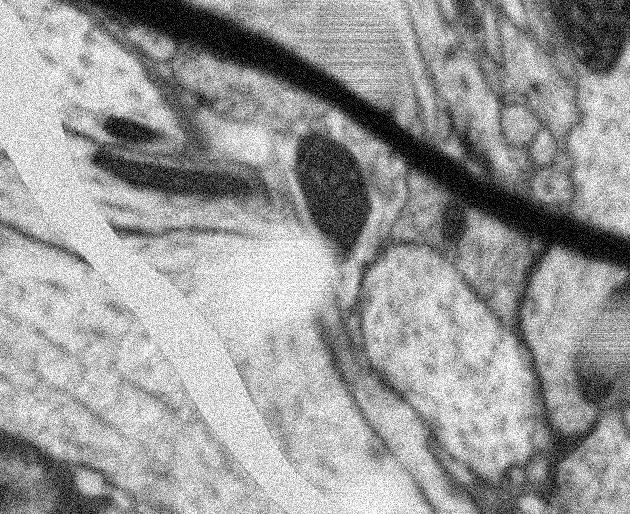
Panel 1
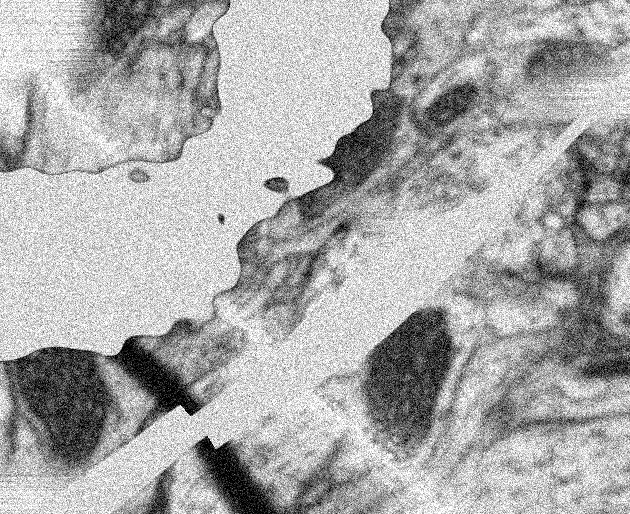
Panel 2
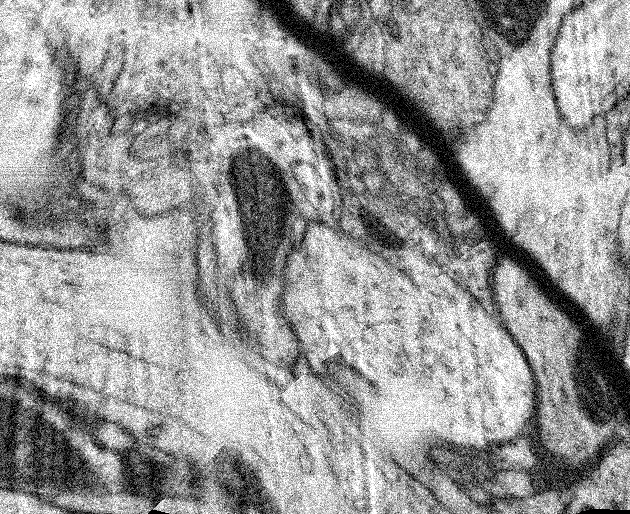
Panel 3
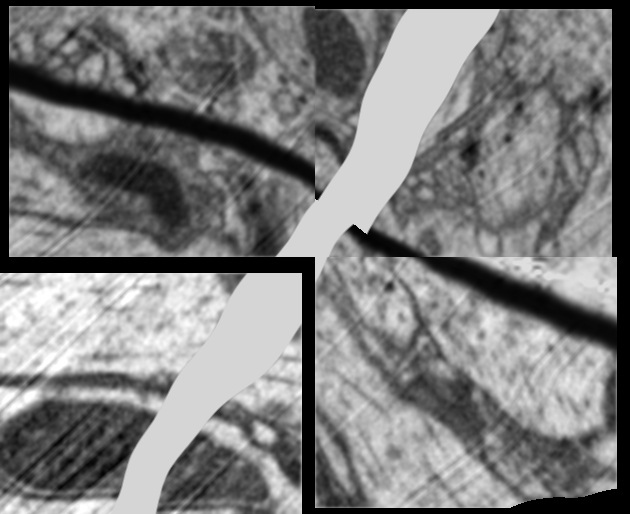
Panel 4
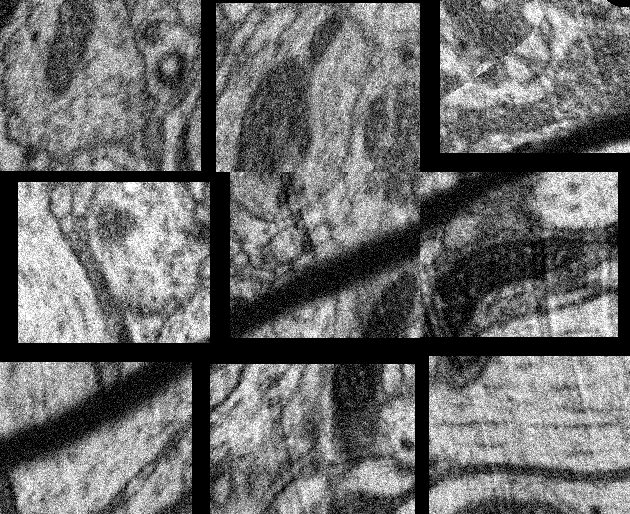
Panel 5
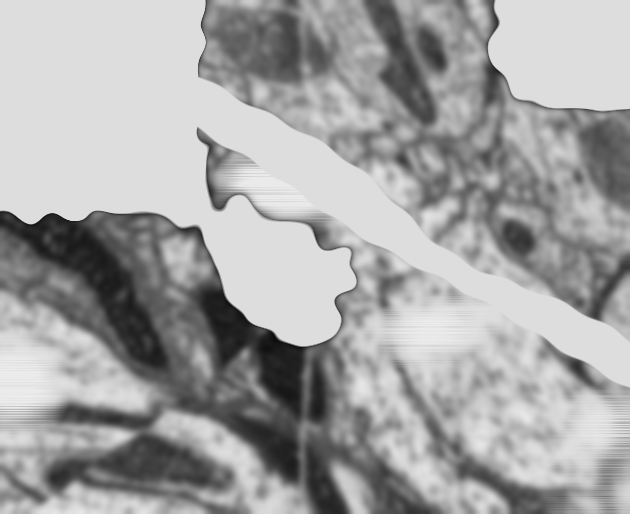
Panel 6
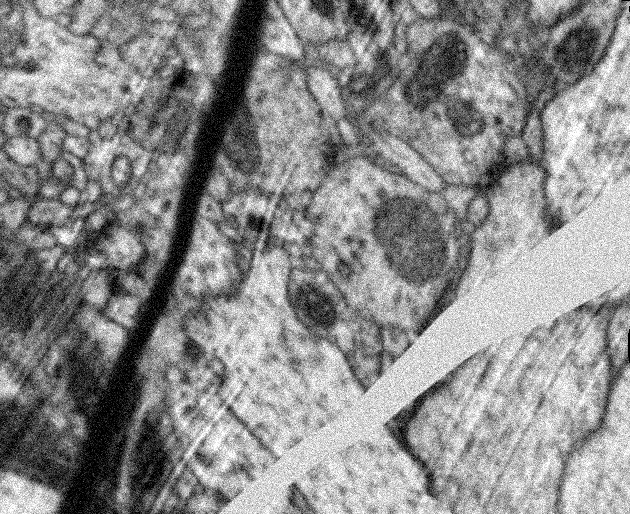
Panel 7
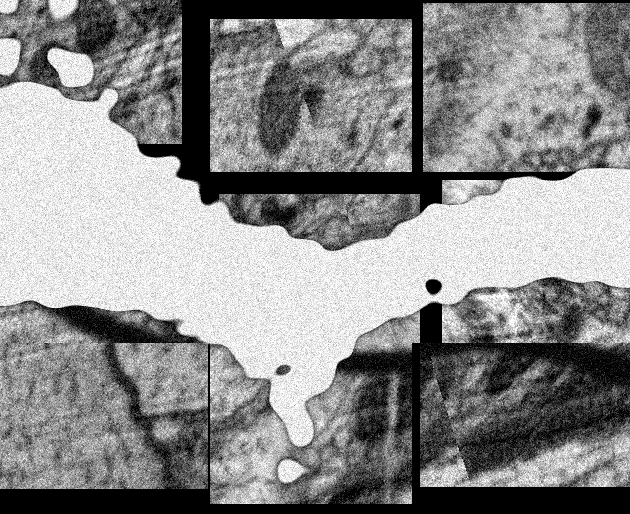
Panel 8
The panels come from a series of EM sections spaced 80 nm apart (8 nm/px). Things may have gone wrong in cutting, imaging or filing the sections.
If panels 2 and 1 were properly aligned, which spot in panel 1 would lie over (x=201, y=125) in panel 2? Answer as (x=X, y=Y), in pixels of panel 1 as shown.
(x=497, y=77)

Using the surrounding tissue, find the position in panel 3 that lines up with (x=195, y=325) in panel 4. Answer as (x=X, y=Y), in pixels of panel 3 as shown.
(x=114, y=347)

